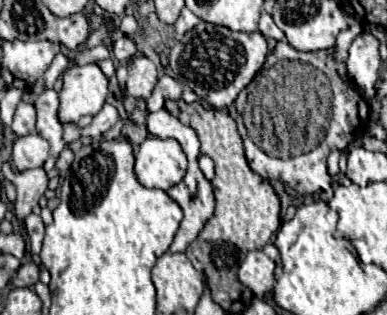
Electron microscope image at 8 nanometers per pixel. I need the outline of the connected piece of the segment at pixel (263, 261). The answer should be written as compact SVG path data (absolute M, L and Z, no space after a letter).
M254 250L242 262L238 280L246 288L250 288L256 298L264 298L274 288L272 270L274 270L274 262L262 250Z

